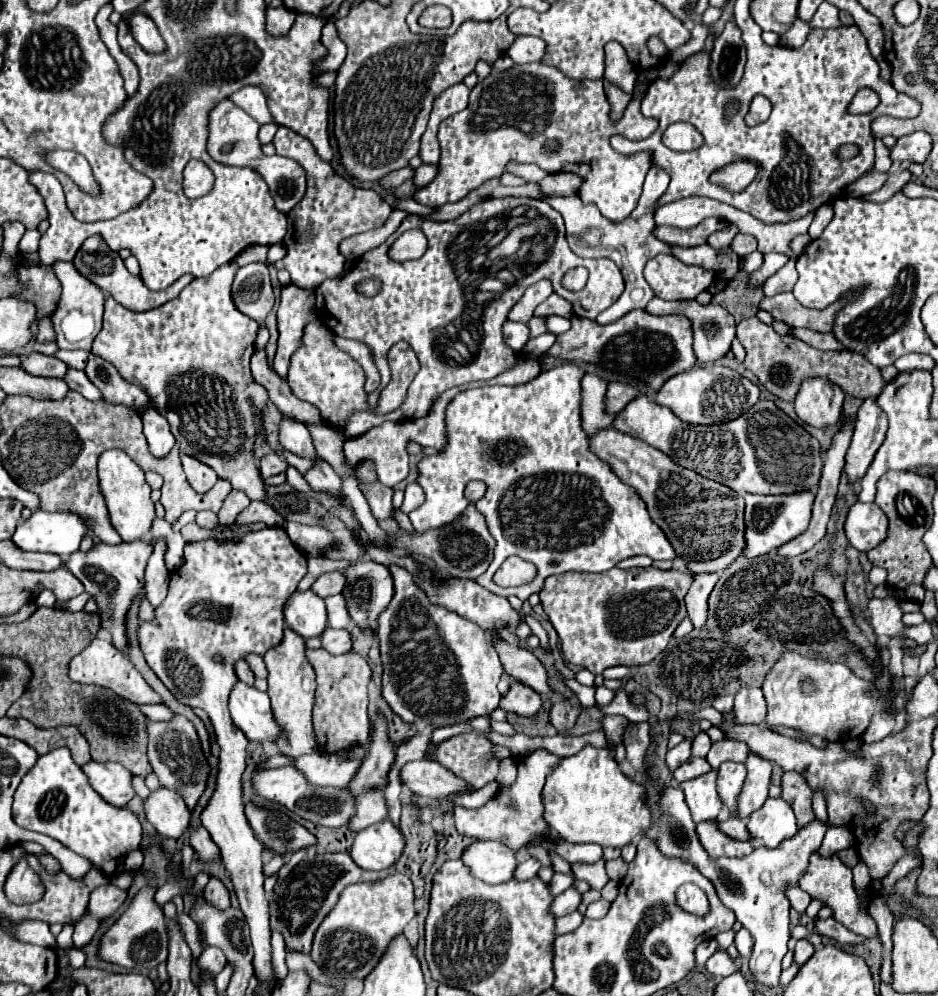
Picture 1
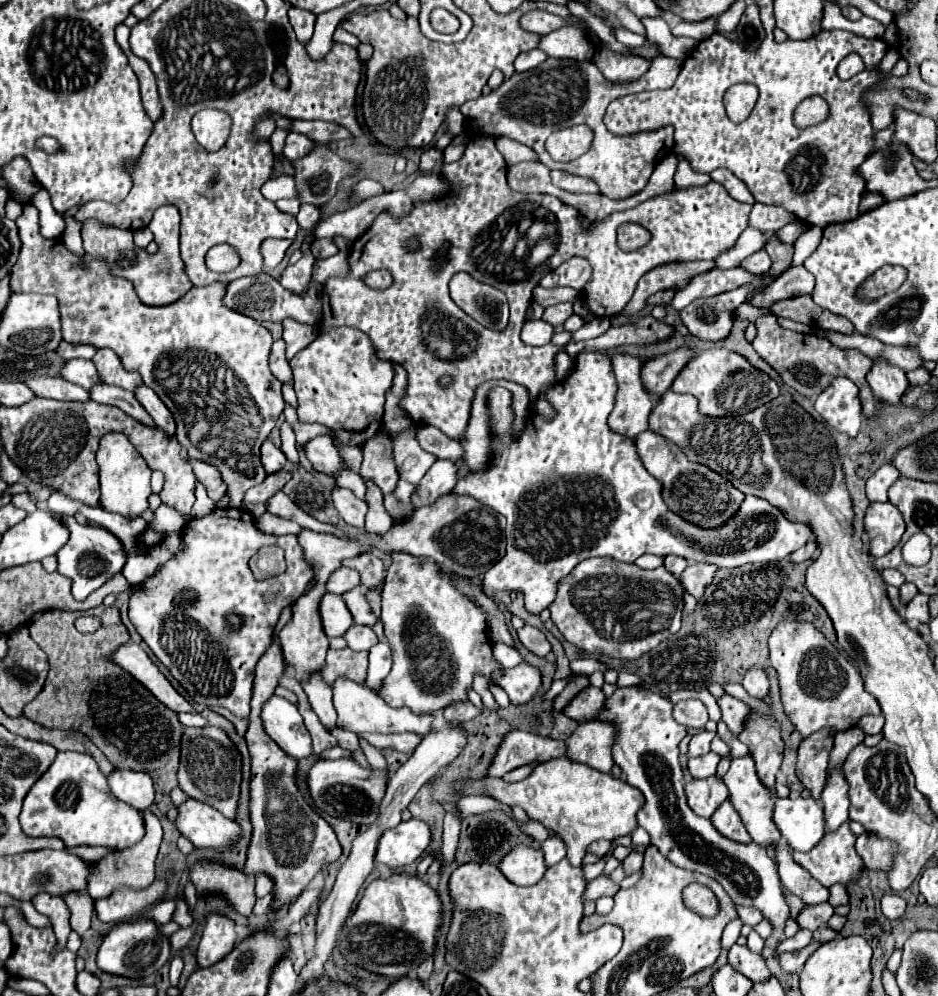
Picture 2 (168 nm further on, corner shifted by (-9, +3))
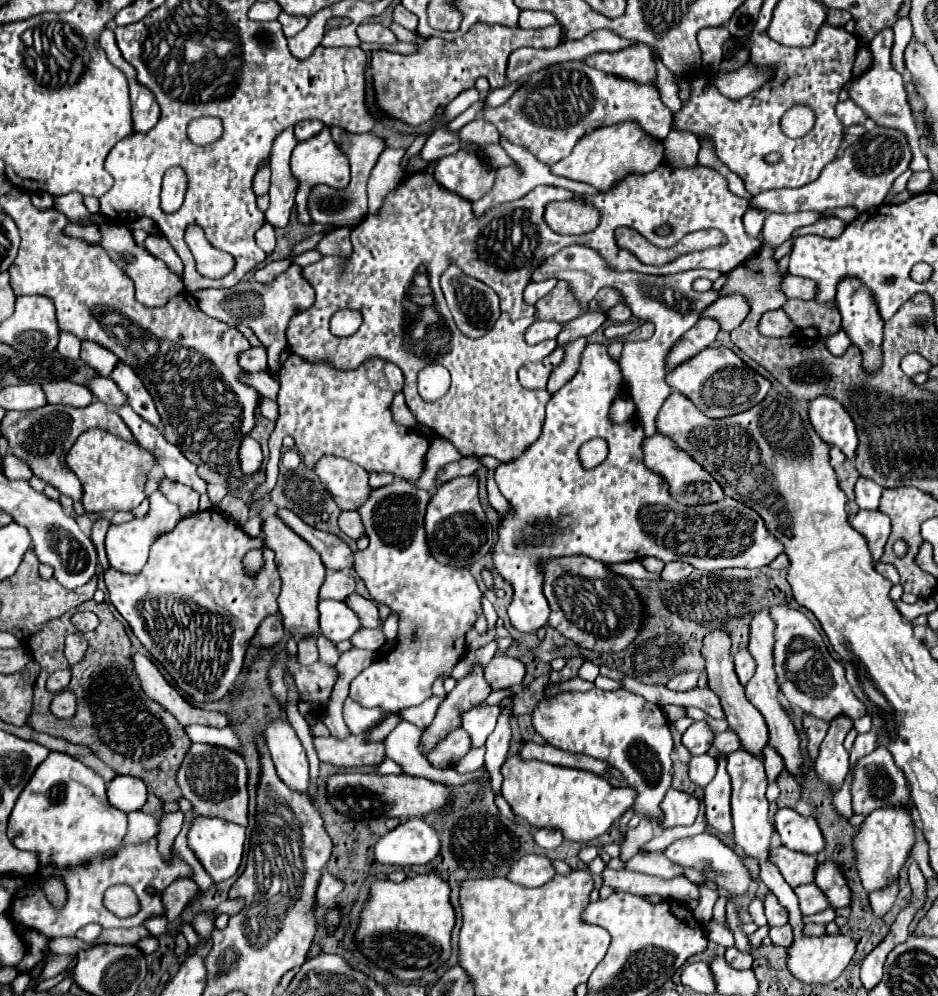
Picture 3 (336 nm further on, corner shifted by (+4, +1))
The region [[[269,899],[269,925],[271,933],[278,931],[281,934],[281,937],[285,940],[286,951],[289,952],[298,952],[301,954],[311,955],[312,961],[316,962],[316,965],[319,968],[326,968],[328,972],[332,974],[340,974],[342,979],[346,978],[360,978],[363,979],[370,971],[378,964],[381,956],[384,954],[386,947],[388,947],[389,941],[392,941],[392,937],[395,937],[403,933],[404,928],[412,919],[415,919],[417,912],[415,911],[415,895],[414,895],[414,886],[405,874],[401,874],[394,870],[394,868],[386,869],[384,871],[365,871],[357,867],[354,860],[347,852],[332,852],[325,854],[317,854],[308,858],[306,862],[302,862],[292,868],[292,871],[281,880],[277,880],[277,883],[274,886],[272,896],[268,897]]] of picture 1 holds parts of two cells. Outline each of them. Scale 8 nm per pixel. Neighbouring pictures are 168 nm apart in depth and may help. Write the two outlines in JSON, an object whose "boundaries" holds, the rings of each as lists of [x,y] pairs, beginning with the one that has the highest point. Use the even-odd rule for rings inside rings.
{"boundaries":[[[[347,852],[317,854],[292,868],[281,880],[277,880],[272,896],[269,896],[269,925],[271,933],[278,931],[285,940],[286,951],[311,955],[314,933],[324,917],[336,904],[345,886],[376,882],[392,875],[394,868],[384,871],[365,871],[357,867]]],[[[396,870],[376,882],[345,886],[336,904],[314,933],[312,961],[319,968],[340,974],[342,979],[365,978],[378,964],[392,937],[403,933],[407,924],[417,916],[414,904],[414,886],[410,878]]]]}

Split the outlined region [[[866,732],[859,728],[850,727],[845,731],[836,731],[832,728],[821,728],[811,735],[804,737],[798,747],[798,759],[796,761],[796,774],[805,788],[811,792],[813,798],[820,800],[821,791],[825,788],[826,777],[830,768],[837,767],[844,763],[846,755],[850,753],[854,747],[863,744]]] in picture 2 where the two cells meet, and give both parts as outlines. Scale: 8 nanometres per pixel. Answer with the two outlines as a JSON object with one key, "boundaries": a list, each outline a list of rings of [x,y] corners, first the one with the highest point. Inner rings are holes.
{"boundaries":[[[[850,727],[845,731],[839,731],[835,734],[832,753],[830,754],[830,762],[828,768],[834,768],[844,763],[846,755],[850,753],[854,747],[863,744],[866,732],[859,728]]],[[[829,727],[818,729],[804,737],[798,747],[797,777],[816,800],[820,800],[821,791],[825,788],[830,754],[837,733],[836,729]]]]}

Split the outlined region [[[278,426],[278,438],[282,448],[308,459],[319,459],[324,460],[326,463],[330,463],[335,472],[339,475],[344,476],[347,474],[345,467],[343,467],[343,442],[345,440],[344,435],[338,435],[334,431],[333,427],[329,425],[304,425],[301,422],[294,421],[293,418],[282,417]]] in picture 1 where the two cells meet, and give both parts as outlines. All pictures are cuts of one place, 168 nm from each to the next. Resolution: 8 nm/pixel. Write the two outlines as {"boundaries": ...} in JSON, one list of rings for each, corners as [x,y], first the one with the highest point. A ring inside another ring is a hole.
{"boundaries":[[[[282,417],[278,426],[278,438],[282,448],[308,459],[317,457],[313,439],[307,425],[294,421],[293,418]]],[[[307,425],[308,431],[313,439],[313,445],[317,452],[317,457],[330,463],[335,472],[344,476],[347,474],[343,467],[343,442],[344,435],[338,435],[333,427],[329,425]]]]}

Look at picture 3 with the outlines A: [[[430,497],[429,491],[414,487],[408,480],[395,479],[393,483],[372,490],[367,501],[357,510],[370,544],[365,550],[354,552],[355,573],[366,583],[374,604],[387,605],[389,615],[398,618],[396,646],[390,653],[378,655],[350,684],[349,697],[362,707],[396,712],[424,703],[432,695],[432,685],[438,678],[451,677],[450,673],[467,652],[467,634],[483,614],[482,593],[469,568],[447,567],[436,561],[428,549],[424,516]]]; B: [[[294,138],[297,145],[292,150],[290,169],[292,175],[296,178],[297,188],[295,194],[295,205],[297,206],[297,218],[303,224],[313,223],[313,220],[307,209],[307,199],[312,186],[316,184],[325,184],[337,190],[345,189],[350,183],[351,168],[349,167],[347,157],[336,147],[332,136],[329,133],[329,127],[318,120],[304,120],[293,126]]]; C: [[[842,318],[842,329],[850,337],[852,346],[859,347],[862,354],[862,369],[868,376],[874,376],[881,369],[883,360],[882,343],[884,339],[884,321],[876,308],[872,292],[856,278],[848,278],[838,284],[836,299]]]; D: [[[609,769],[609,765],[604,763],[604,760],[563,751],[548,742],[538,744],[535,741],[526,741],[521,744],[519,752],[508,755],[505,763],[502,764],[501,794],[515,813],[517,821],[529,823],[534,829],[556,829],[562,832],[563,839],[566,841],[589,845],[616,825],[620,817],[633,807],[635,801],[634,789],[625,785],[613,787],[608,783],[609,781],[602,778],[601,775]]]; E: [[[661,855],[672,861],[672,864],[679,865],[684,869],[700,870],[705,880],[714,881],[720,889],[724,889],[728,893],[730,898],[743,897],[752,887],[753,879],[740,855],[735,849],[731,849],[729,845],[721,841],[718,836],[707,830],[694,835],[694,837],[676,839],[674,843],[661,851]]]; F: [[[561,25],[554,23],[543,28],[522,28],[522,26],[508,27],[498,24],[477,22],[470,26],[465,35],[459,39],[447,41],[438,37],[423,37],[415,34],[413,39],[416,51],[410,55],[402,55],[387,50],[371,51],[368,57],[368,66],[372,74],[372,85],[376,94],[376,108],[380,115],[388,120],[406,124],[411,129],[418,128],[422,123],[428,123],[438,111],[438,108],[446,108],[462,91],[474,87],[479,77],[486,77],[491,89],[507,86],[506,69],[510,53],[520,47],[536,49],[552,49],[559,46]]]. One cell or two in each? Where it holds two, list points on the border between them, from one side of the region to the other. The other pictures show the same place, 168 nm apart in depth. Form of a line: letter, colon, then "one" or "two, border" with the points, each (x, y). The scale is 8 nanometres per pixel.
A: one
B: two, border (325, 126), (320, 132), (297, 143)
C: one
D: two, border (515, 753), (523, 760), (542, 760), (559, 766), (589, 770), (600, 776)
E: one
F: one

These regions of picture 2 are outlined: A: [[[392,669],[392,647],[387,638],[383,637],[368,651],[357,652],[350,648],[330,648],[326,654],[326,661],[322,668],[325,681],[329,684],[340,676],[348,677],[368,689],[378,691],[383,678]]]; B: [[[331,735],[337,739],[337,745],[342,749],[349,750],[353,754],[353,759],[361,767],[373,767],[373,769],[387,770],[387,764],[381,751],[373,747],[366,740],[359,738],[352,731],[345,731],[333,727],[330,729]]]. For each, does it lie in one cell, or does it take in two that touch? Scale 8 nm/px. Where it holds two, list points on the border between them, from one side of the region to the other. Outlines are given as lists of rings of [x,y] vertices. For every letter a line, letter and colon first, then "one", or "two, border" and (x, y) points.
A: two, border (368, 652), (367, 668), (364, 683)
B: two, border (359, 738), (358, 743), (361, 751), (371, 766)

